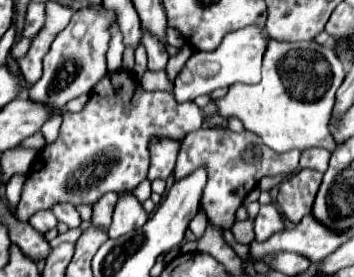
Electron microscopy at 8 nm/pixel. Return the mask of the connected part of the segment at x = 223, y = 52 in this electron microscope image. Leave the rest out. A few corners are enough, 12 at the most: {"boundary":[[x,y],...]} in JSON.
{"boundary":[[235,30],[195,52],[175,78],[189,102],[235,82],[257,84],[267,38]]}

